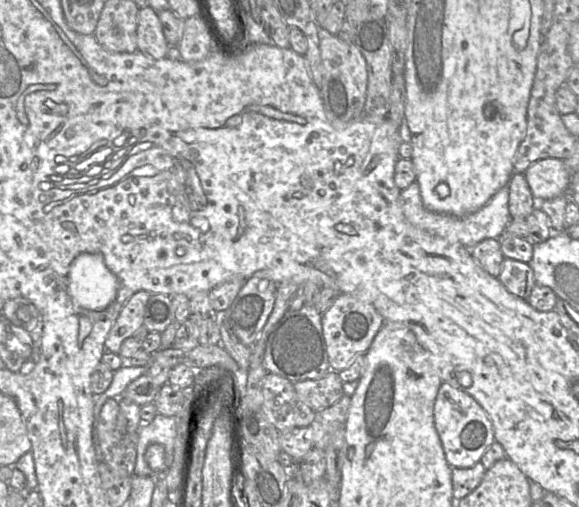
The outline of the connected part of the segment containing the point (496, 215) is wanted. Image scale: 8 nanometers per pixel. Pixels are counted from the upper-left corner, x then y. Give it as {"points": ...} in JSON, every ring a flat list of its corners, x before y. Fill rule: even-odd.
{"points":[[416,180,407,189,400,192,400,199,404,216,413,226,430,235,439,236,450,243,459,243,467,249,473,248,484,239,498,239,505,232,511,220,508,185,502,187,481,209,464,217,439,214,427,210,422,203,419,185]]}

